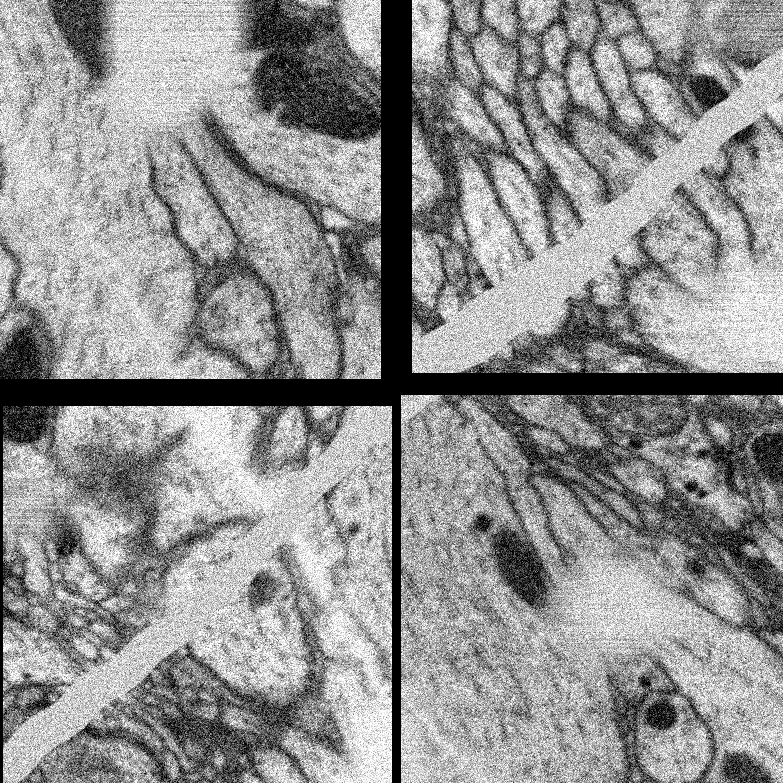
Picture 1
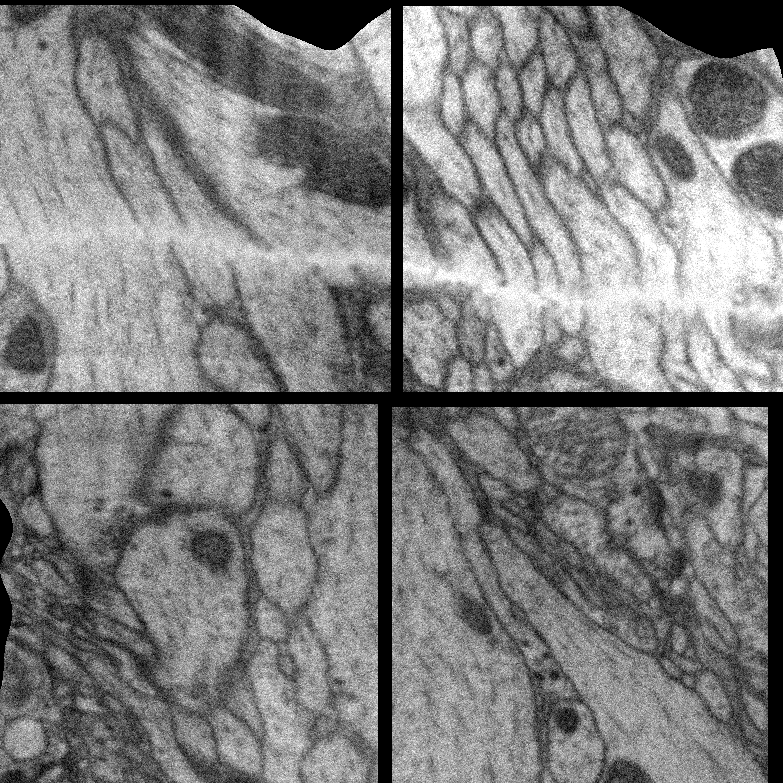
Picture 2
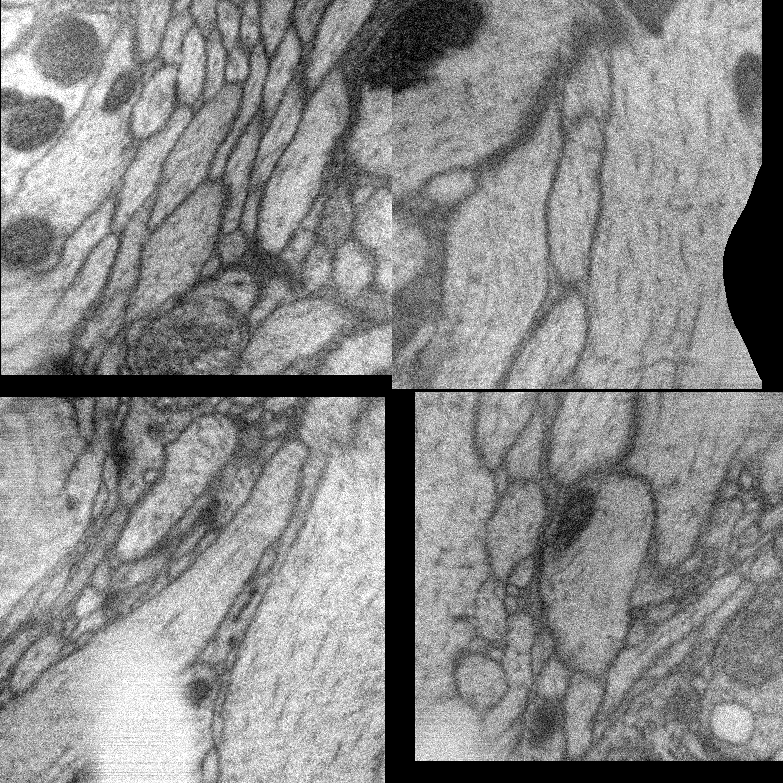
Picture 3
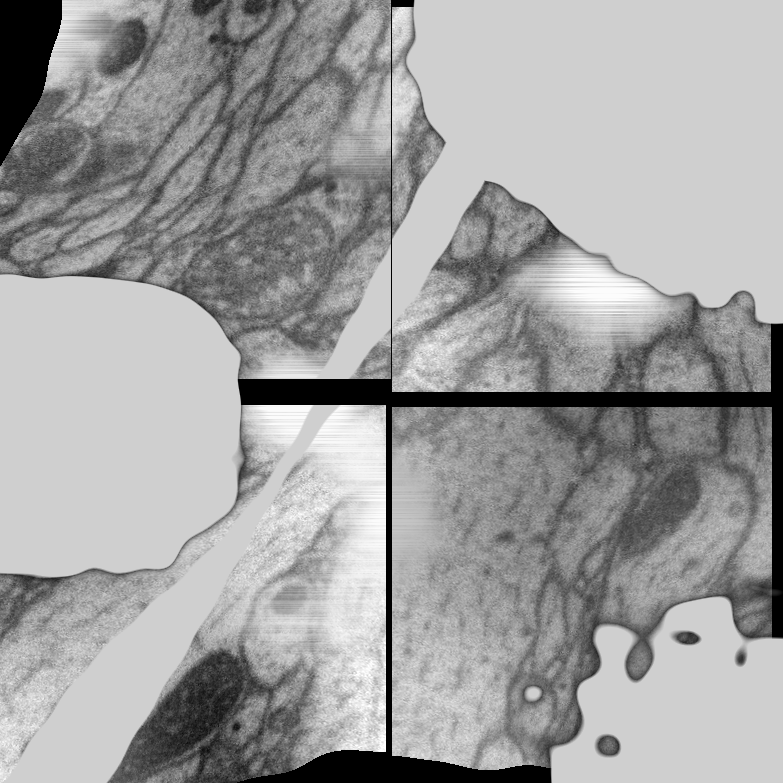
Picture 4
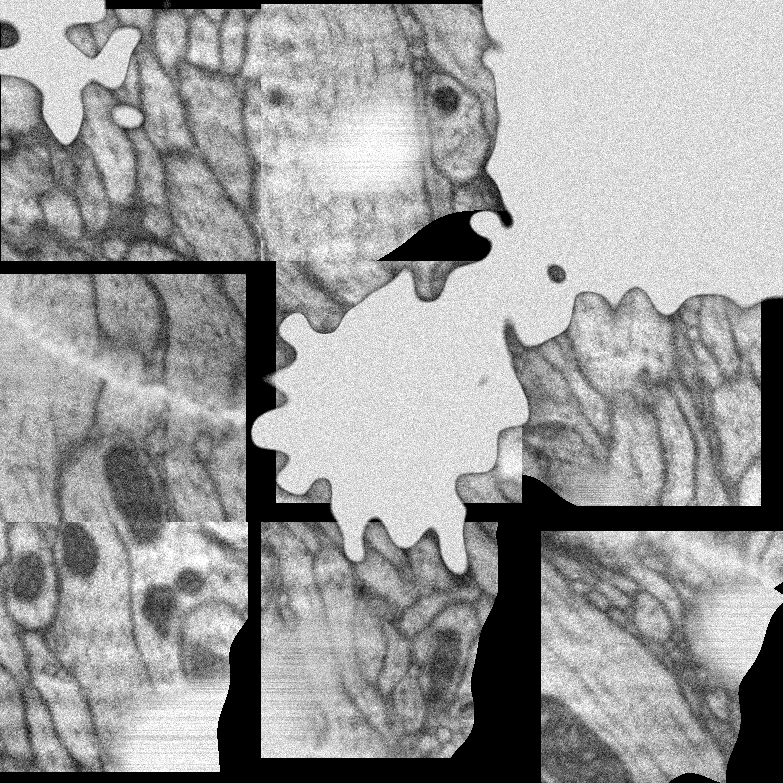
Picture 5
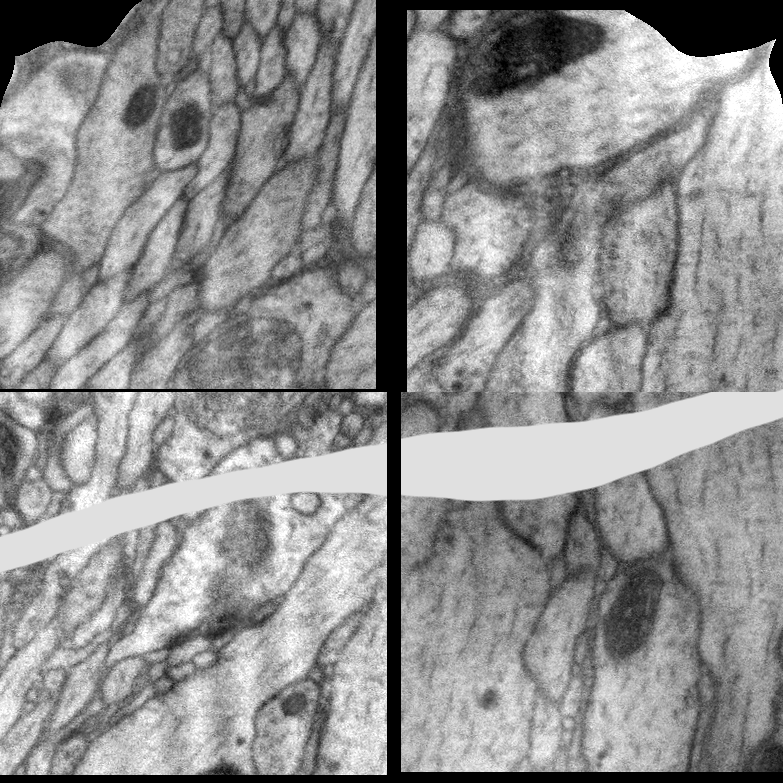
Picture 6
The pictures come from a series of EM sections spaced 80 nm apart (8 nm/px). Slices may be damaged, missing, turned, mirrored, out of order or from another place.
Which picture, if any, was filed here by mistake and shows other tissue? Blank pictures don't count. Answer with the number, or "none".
none

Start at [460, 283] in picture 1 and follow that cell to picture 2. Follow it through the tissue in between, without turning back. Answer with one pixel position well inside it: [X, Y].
[470, 333]

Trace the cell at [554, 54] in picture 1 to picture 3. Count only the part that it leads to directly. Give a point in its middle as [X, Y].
[227, 17]

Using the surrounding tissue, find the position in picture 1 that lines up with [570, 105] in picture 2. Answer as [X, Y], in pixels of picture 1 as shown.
[592, 51]

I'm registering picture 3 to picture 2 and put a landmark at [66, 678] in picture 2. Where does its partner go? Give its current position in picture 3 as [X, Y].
[696, 651]

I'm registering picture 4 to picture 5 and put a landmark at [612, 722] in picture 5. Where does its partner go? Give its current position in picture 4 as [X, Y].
[85, 654]

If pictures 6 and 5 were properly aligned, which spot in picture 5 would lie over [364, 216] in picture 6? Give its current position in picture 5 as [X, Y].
[93, 182]

